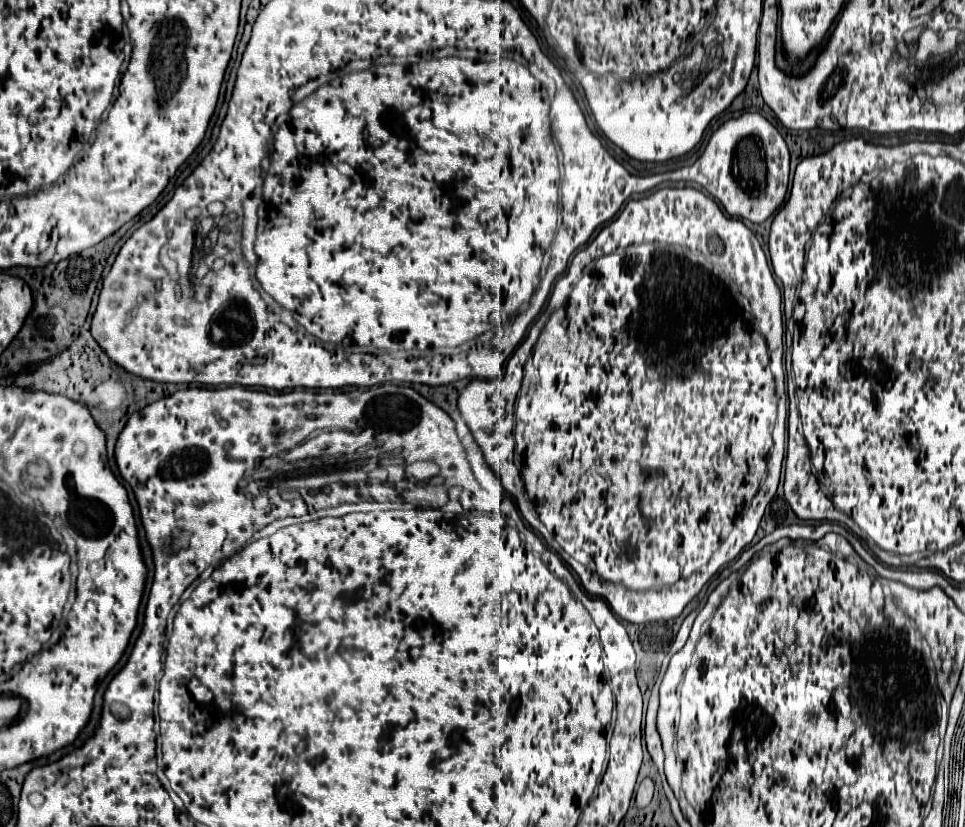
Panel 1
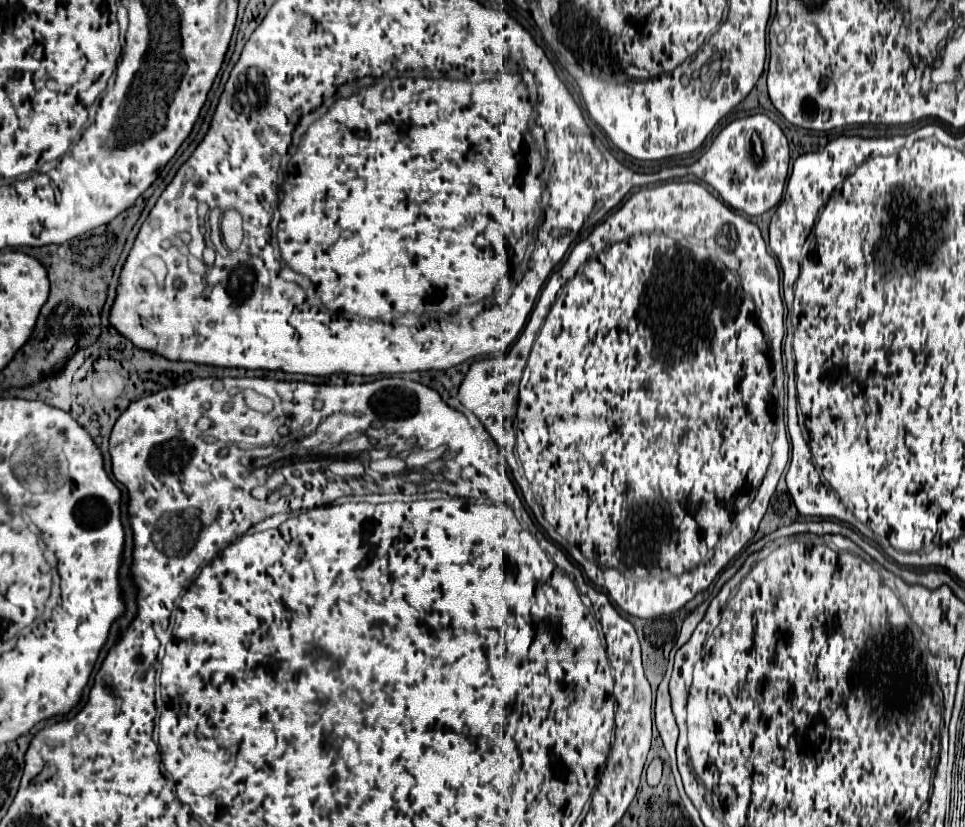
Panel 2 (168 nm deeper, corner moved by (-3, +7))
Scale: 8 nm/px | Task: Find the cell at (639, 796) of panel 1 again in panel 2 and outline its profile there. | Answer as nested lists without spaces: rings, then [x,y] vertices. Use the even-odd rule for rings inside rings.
[[[654,758],[646,770],[646,780],[650,786],[656,786],[662,776],[662,758]]]

